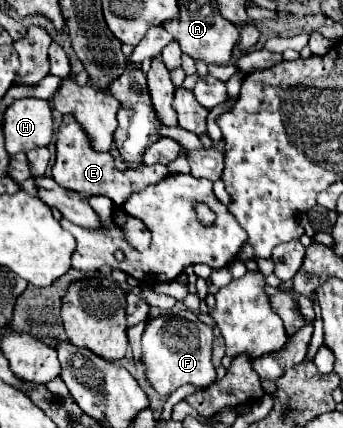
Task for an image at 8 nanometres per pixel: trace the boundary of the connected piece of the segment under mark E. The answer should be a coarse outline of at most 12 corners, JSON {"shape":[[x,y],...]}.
{"shape":[[73,114],[57,130],[53,178],[117,206],[169,176],[163,164],[119,172]]}

